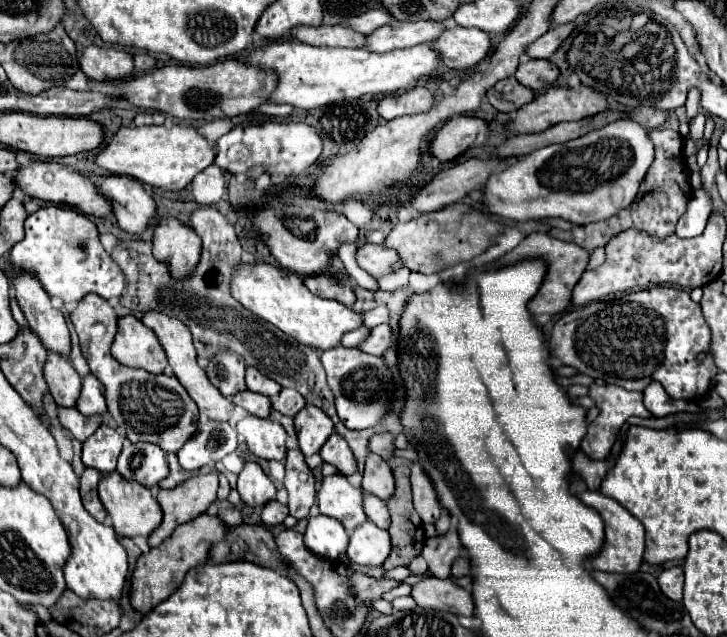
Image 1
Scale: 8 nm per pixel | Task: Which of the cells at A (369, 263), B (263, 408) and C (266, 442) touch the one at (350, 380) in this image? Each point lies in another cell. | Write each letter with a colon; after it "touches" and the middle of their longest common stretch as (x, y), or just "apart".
A: apart
B: apart
C: apart

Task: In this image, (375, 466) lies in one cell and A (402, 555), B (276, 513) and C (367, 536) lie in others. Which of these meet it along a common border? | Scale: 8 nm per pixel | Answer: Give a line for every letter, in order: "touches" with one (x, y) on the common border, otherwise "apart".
A: touches (394, 481)
B: apart
C: apart

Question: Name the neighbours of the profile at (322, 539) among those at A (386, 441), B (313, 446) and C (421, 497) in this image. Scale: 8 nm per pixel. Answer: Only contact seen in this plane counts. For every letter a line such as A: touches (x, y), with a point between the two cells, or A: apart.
A: apart
B: apart
C: apart

